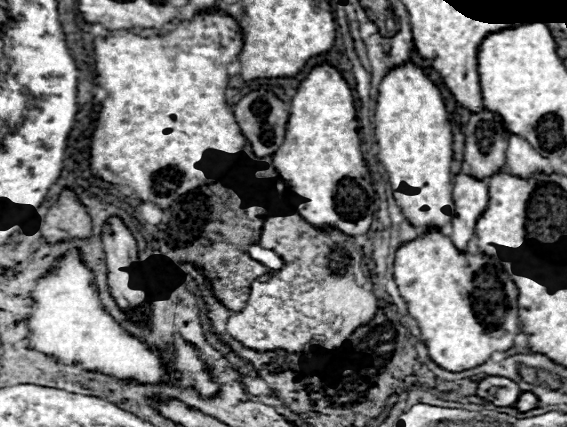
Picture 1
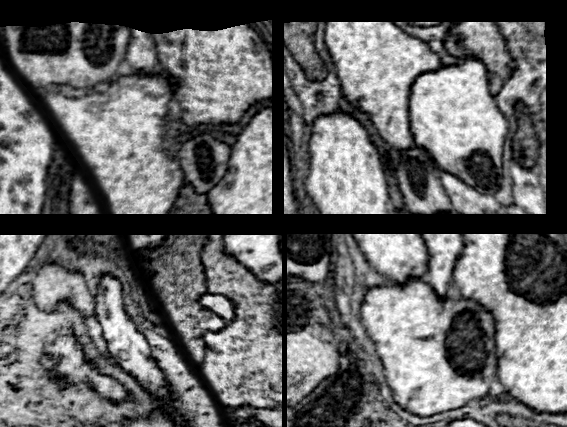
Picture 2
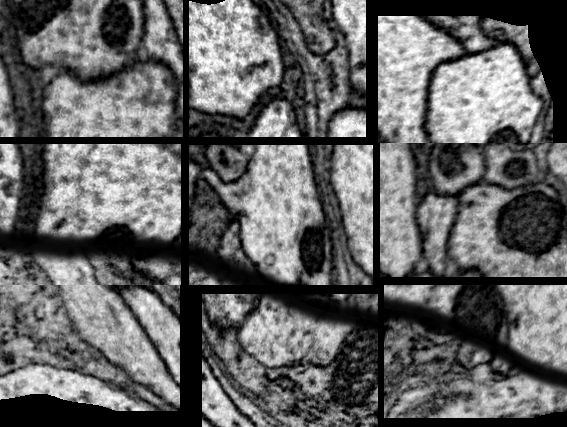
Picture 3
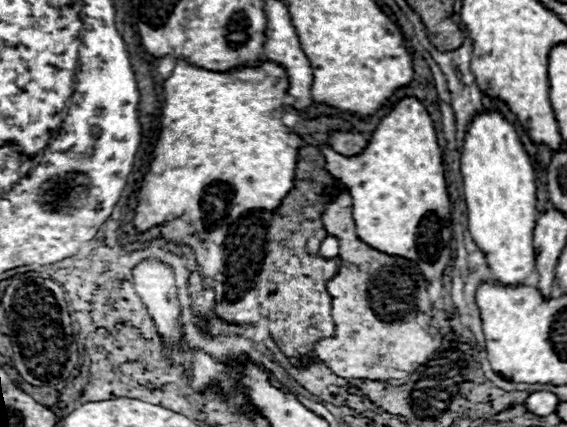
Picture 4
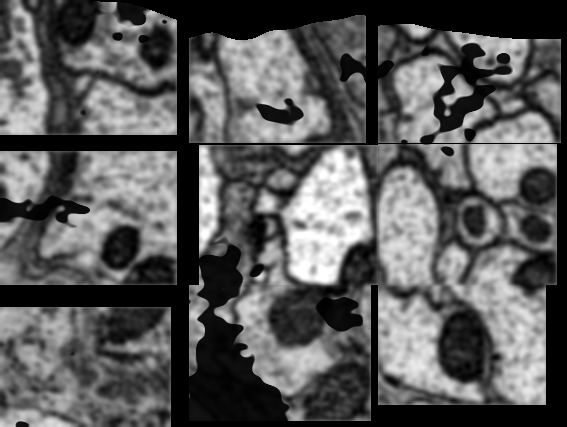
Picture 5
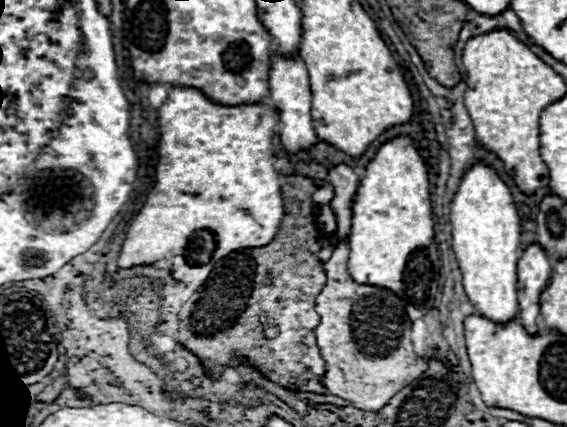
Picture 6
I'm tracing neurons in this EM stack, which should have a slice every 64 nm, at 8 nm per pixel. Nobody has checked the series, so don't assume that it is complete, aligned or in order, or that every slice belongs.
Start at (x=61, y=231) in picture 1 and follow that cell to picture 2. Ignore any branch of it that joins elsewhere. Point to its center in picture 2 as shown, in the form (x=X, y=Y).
(x=54, y=283)

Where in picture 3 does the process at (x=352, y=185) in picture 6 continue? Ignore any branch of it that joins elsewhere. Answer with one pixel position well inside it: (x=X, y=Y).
(x=228, y=161)

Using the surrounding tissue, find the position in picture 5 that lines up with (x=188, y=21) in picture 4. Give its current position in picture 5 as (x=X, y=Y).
(x=107, y=30)

